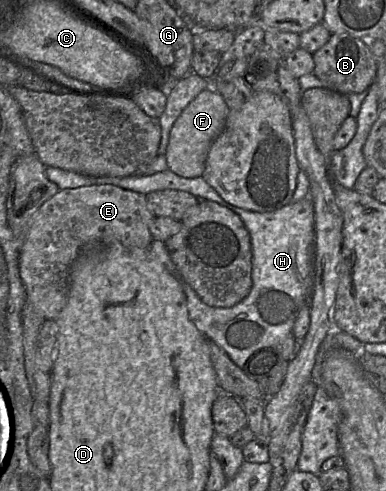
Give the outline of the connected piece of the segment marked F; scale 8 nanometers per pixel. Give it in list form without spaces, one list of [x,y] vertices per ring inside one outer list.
[[[208,81],[208,87],[188,104],[170,131],[166,150],[168,170],[183,178],[202,177],[210,147],[223,132],[229,113],[225,100]]]

